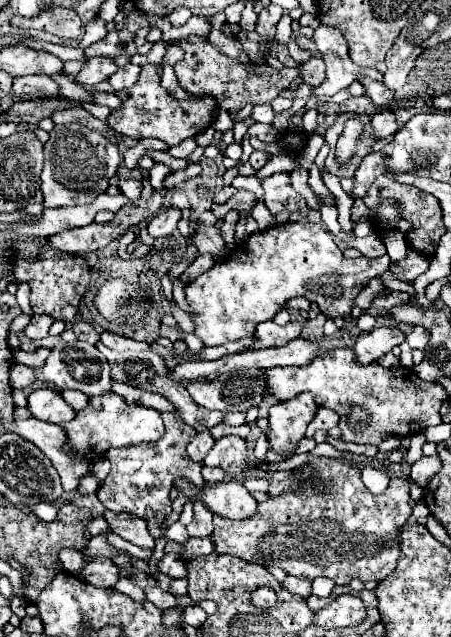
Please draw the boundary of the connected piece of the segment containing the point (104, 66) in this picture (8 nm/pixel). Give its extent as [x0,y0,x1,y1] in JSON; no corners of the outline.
[75,57,119,85]

